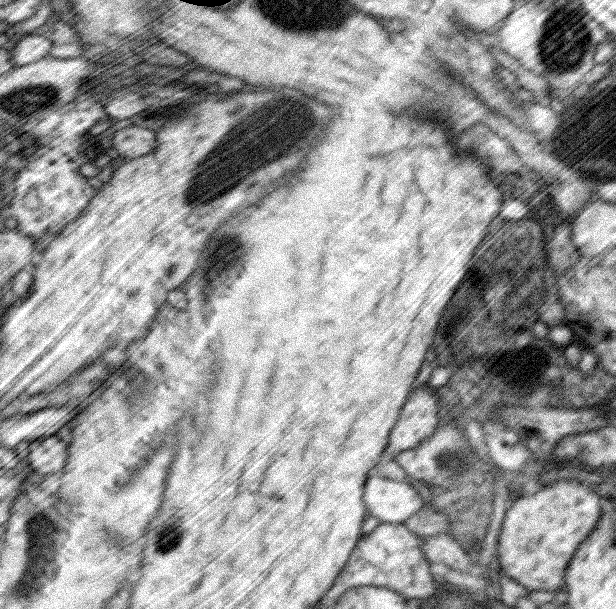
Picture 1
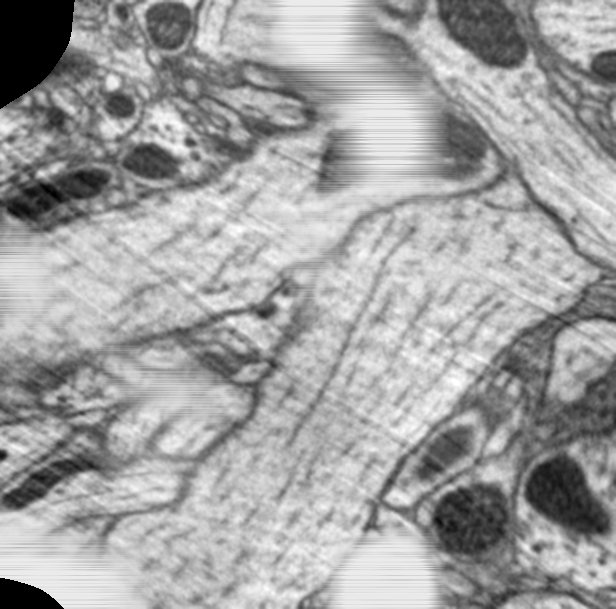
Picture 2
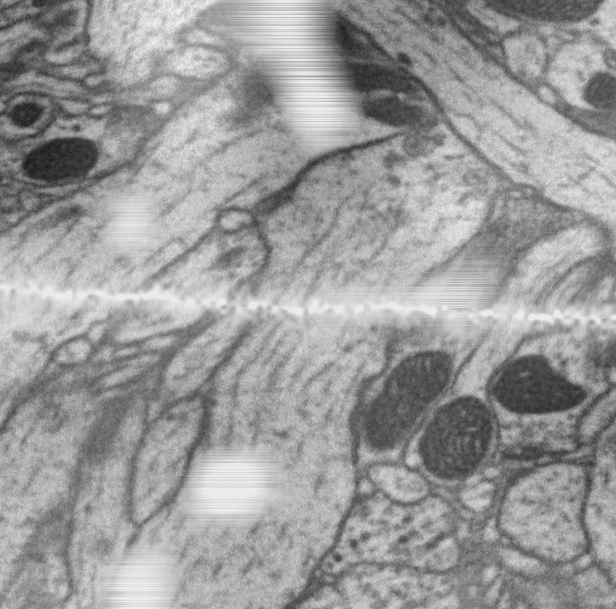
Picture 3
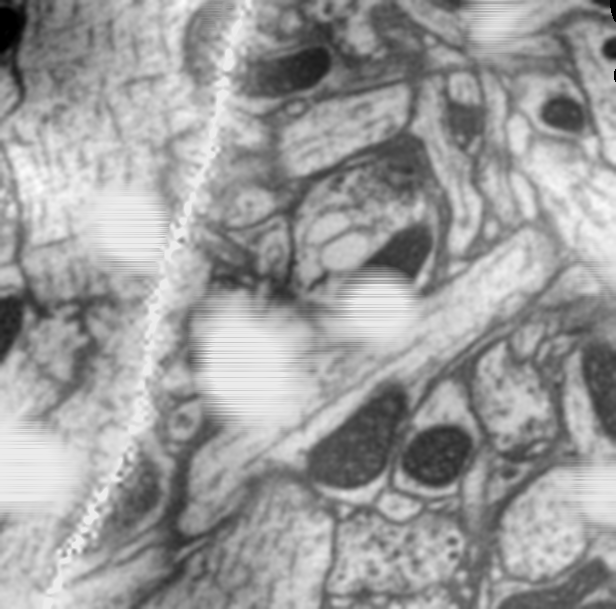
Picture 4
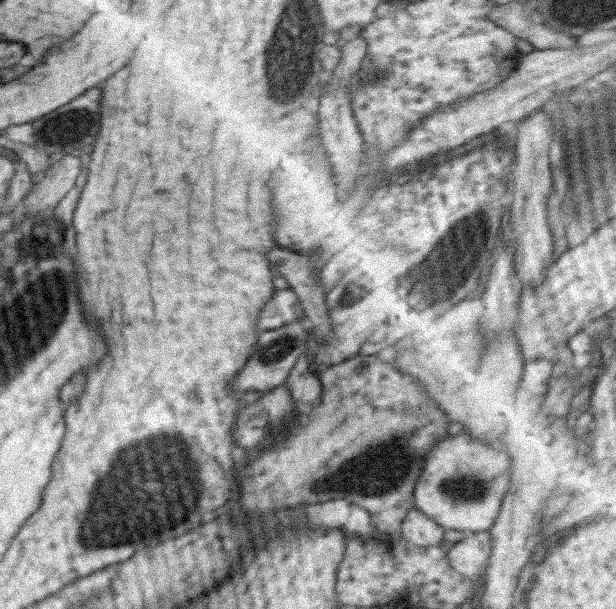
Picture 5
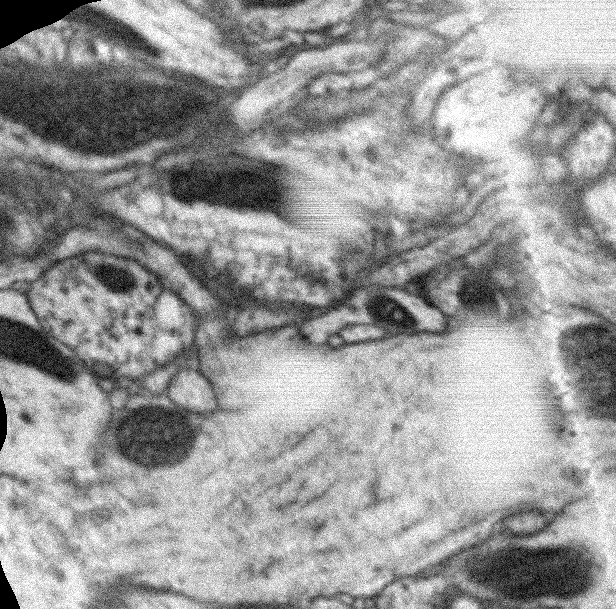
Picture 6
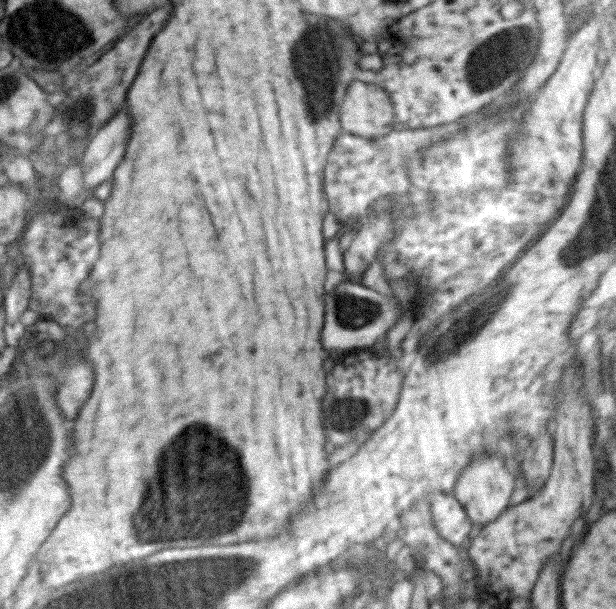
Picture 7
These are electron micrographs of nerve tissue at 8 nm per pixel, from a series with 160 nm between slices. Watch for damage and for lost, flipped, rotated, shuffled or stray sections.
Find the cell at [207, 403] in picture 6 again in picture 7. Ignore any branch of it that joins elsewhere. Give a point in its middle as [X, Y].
[367, 110]

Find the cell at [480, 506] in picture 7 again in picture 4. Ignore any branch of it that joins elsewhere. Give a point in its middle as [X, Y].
[444, 436]

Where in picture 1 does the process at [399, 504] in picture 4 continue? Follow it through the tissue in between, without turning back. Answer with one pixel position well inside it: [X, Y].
[396, 503]

